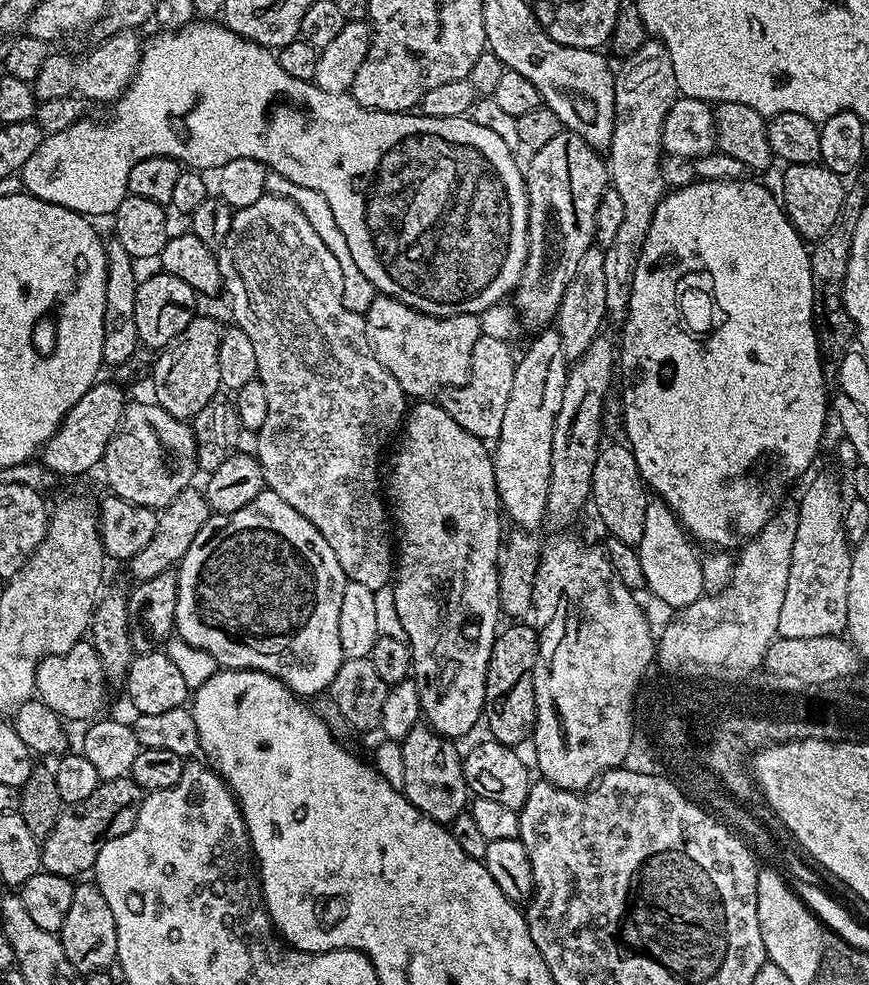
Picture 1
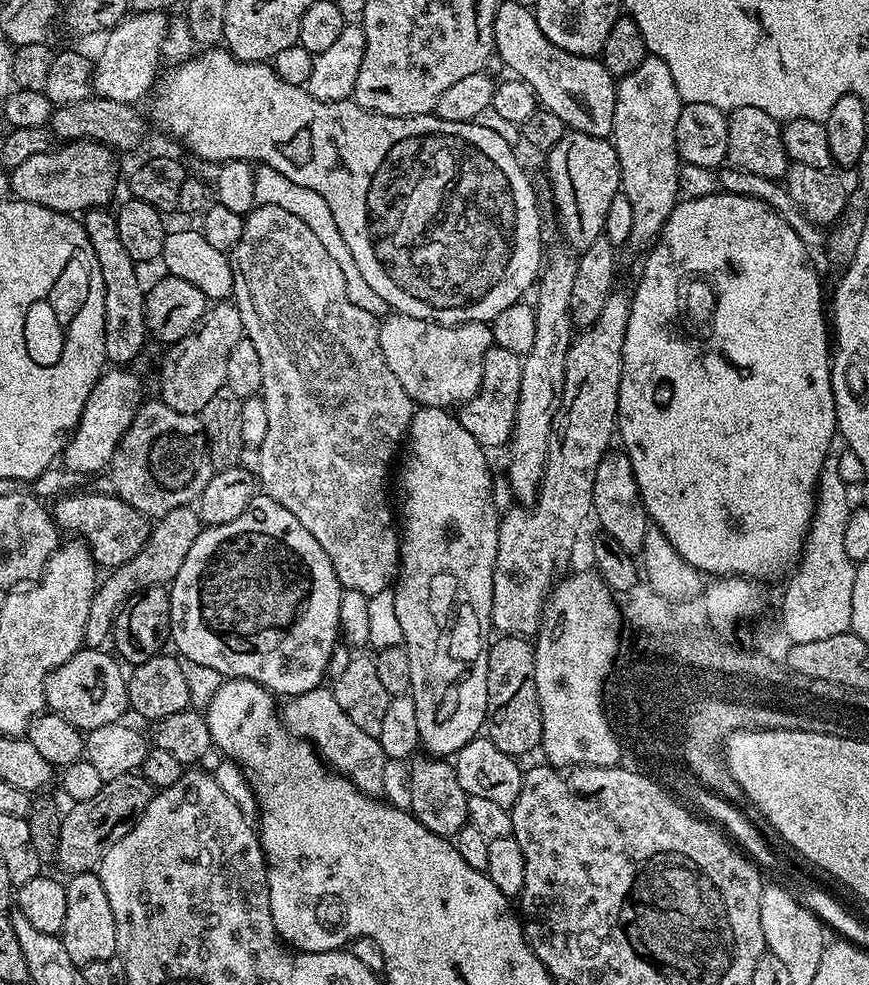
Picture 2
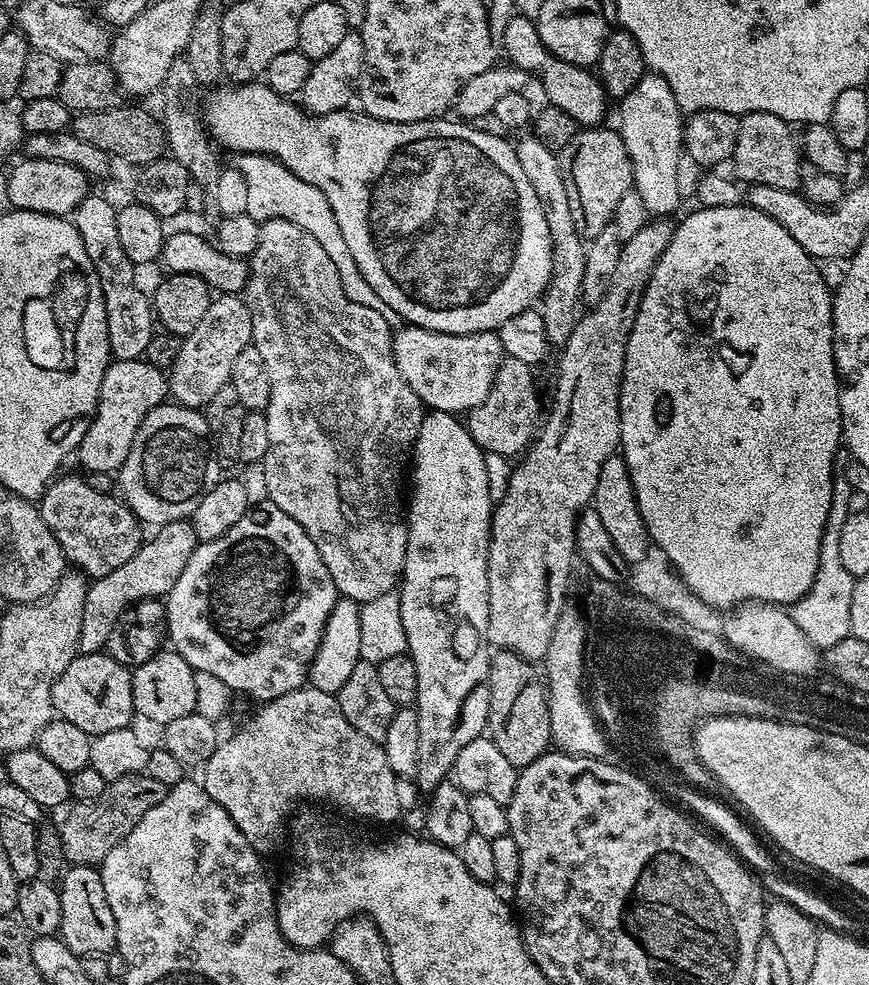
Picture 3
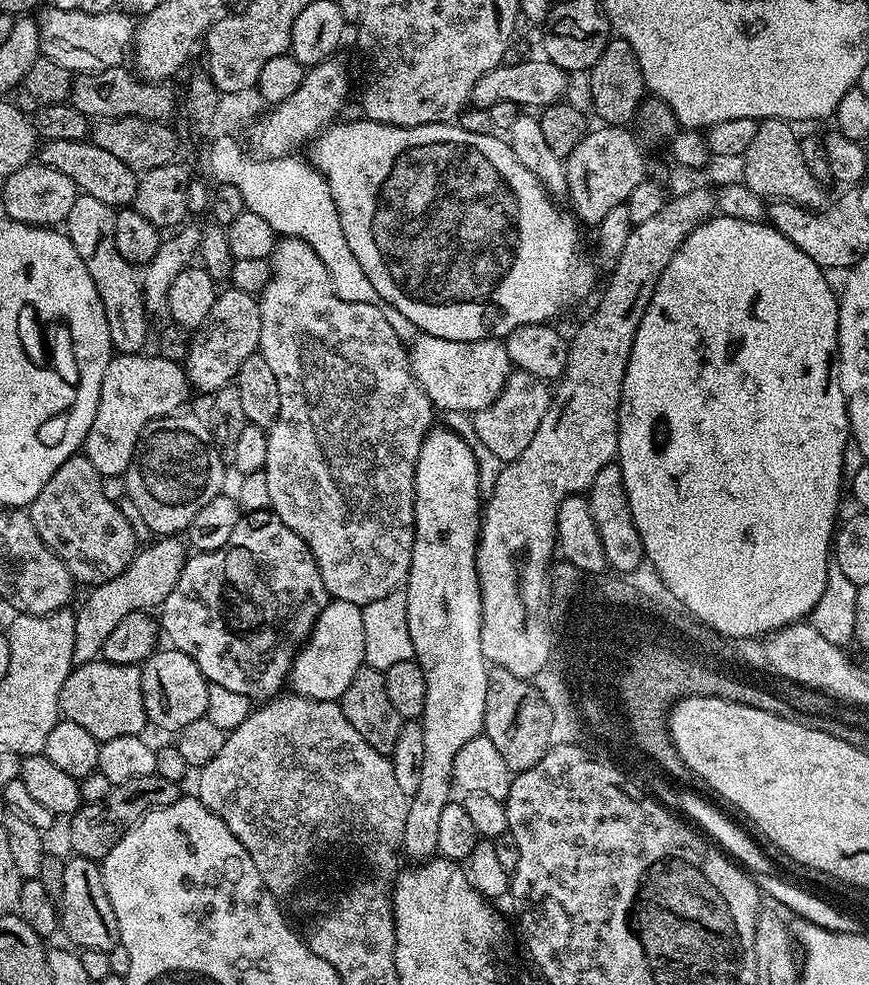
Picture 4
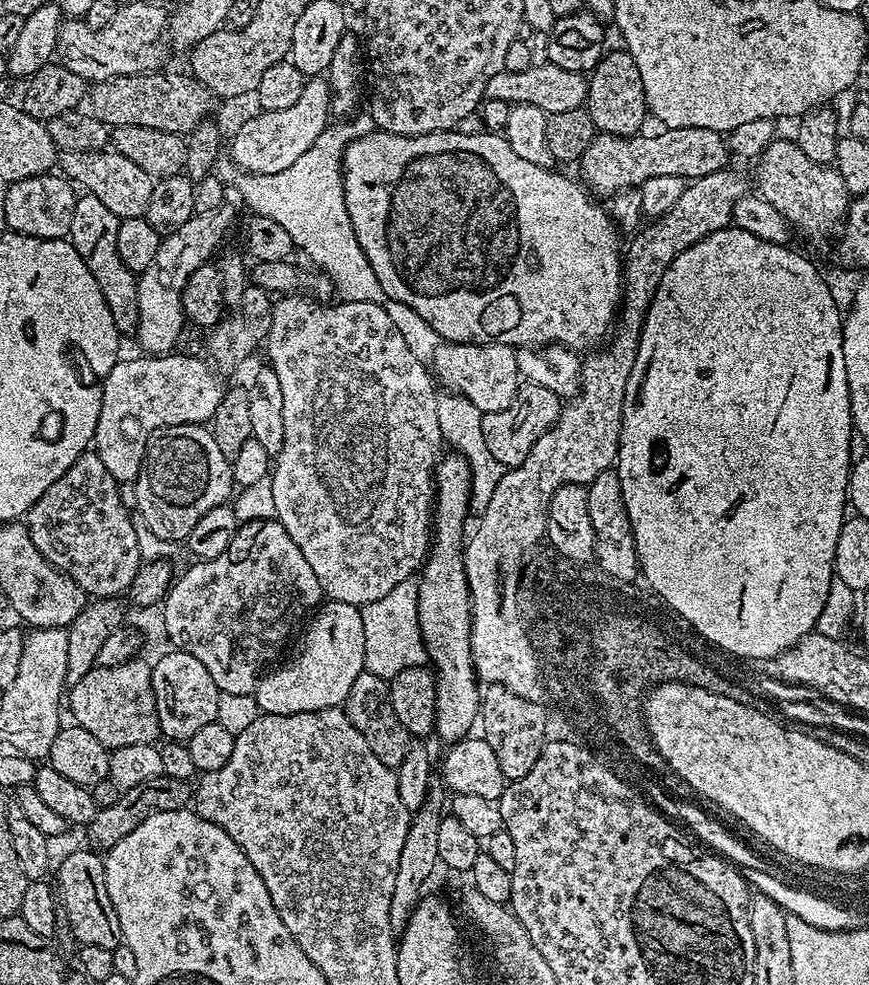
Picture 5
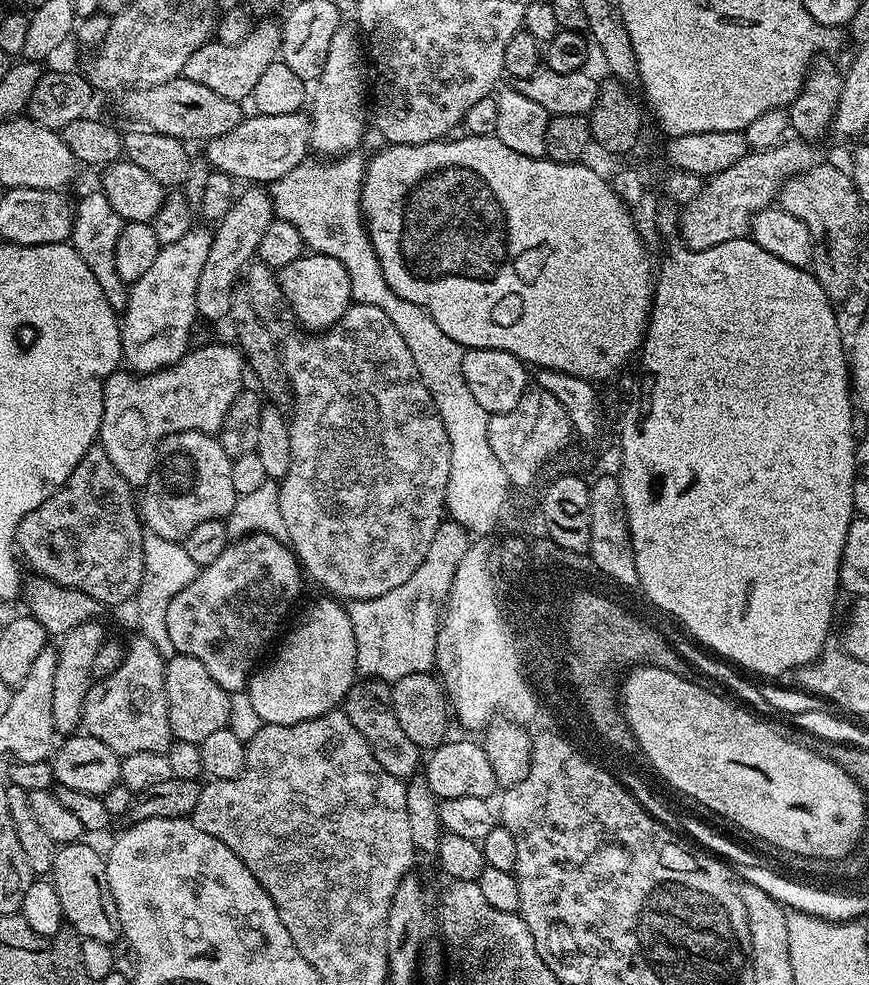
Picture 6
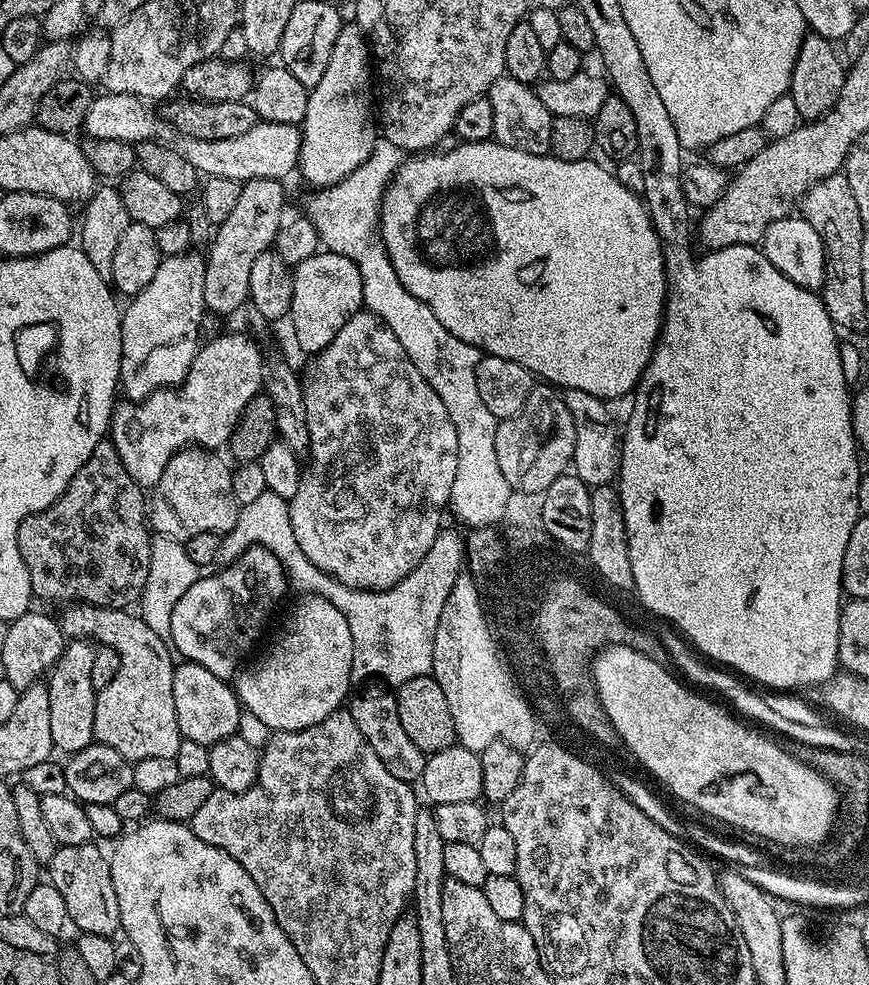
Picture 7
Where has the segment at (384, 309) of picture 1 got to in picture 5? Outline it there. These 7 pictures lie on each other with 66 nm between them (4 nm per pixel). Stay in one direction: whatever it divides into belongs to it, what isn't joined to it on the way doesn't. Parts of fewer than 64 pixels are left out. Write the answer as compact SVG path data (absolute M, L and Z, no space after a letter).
M441 343L430 361L431 371L449 393L459 394L474 406L481 414L506 410L514 402L516 393L522 387L522 377L516 361L517 349L510 344L454 344Z

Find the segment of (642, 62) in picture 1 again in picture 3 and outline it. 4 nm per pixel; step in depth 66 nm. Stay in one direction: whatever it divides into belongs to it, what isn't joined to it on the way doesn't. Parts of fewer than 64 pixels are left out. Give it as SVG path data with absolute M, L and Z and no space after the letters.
M645 71L644 77L638 82L638 86L634 86L634 90L630 90L630 94L626 94L619 101L620 104L620 124L618 123L618 131L620 133L620 137L622 138L622 142L626 146L626 154L630 154L630 162L632 163L632 186L635 192L638 194L638 198L642 198L642 202L646 202L646 210L648 211L649 217L652 218L668 218L673 214L672 211L675 210L676 207L680 204L680 156L682 160L682 153L684 152L684 121L686 119L685 113L681 112L680 107L678 106L678 98L674 98L674 90L670 90L670 85L666 82L666 78L662 78L656 72Z

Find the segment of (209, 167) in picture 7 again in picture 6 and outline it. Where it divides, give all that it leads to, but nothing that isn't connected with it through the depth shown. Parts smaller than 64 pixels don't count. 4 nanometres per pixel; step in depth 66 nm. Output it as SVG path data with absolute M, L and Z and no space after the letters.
M304 110L294 114L251 115L245 115L240 124L234 126L234 130L230 130L230 134L207 141L203 148L205 154L208 155L209 162L213 164L211 165L213 169L225 172L236 182L248 180L244 182L251 182L256 186L268 186L272 181L290 174L290 170L294 170L294 166L301 164L309 155L312 142L312 121L309 113Z

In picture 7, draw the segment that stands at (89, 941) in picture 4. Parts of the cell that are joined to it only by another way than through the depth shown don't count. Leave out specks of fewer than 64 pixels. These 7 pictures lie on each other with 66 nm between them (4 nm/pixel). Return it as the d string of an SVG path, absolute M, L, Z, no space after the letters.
M89 842L82 846L57 847L54 858L46 866L47 879L62 893L62 898L74 918L81 933L102 934L115 937L121 931L118 894L114 894L112 866L107 855L104 856Z

